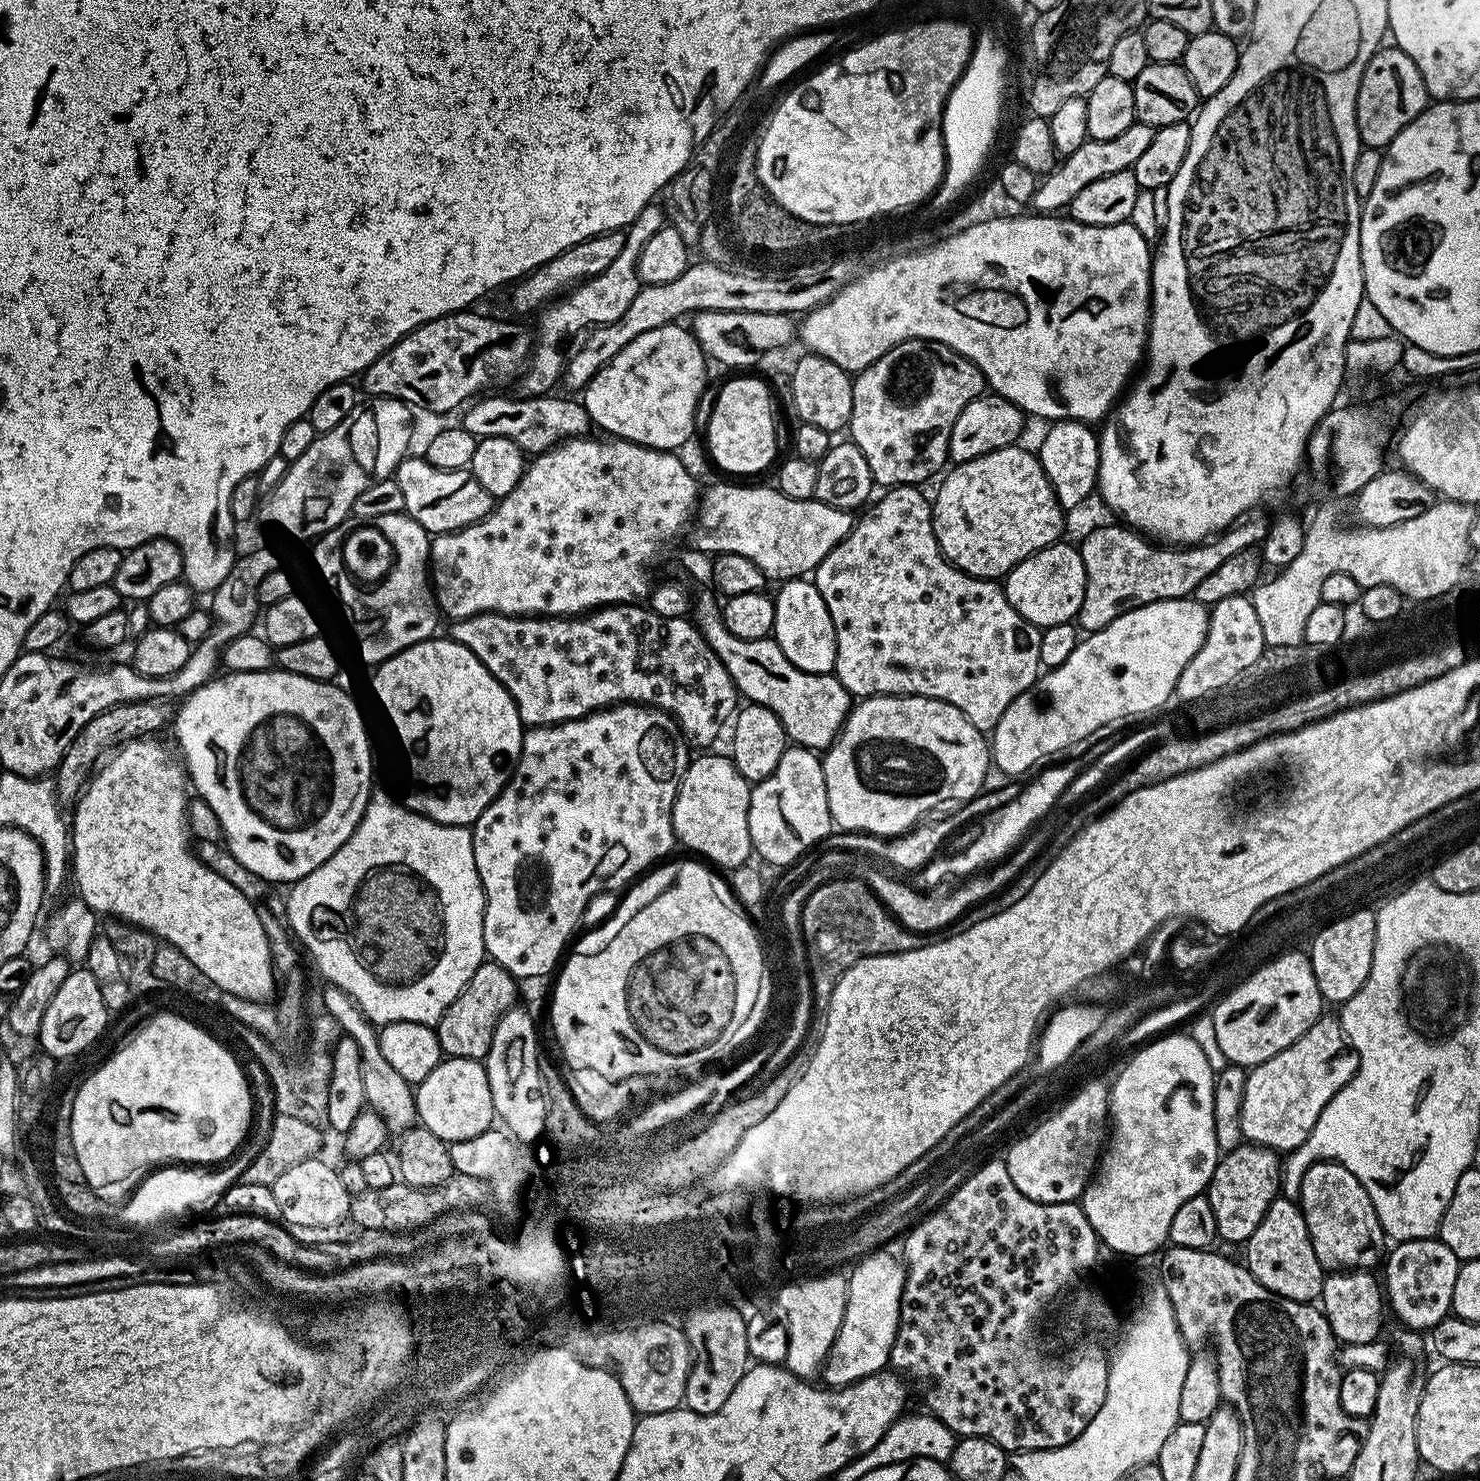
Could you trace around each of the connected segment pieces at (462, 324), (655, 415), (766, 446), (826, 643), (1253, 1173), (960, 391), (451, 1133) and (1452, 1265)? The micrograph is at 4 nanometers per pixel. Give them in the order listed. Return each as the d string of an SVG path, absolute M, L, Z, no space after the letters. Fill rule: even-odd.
M476 310L451 312L442 318L432 319L414 331L408 332L394 346L390 347L365 368L360 381L361 389L372 398L396 399L413 409L426 410L436 414L456 409L470 396L475 397L480 388L486 387L494 378L500 382L513 378L525 367L534 346L534 338L528 331L512 322L496 320L476 313Z
M673 322L666 326L658 326L658 330L646 330L646 334L638 334L638 338L634 338L634 342L630 342L621 352L614 354L614 358L609 364L602 370L598 370L596 377L582 389L584 409L588 411L589 421L595 427L597 424L598 427L605 428L608 431L605 433L622 440L628 440L632 444L640 444L644 448L659 448L661 450L680 450L680 447L691 438L692 431L696 428L696 411L700 408L700 395L703 394L704 382L706 383L709 377L705 364L706 357L699 346L699 342L687 327L679 328L680 326L679 323Z
M736 374L733 376L736 376L733 378L733 380L725 379L723 383L724 384L720 388L720 393L716 396L716 401L712 404L712 413L708 416L708 448L710 451L712 451L712 460L714 463L717 464L718 467L721 468L724 472L733 472L733 477L736 478L752 478L748 476L752 476L755 474L755 472L760 472L763 470L763 468L771 469L773 467L772 459L776 456L776 416L774 413L772 413L772 392L770 389L767 388L766 385L763 384L761 377L759 375L753 374L754 376L740 376L744 374Z
M808 578L786 580L774 592L774 622L771 635L786 658L798 670L827 676L836 671L836 631L834 618L822 602L822 594Z
M1242 1142L1234 1150L1223 1153L1216 1161L1206 1195L1214 1210L1216 1234L1228 1244L1243 1245L1258 1230L1258 1222L1282 1192L1282 1160L1270 1148Z
M907 340L898 346L894 346L890 350L886 350L886 354L882 354L882 358L878 358L870 366L866 366L862 371L855 373L852 382L852 393L854 394L854 406L852 407L852 423L850 425L851 443L858 446L858 450L862 450L862 454L866 454L866 462L870 465L870 474L873 481L877 485L884 484L885 489L899 488L901 486L920 486L923 480L928 480L940 467L943 469L949 463L948 443L950 442L950 430L954 426L954 422L958 422L958 414L962 414L962 410L966 410L966 406L970 406L972 400L976 400L985 391L986 381L984 375L978 370L978 366L967 360L965 356L959 356L953 348L947 348L945 344L933 344L926 340Z
M444 1058L440 1065L421 1084L415 1085L416 1114L426 1130L438 1134L449 1144L466 1138L478 1138L478 1134L493 1127L496 1111L490 1098L490 1082L483 1063L466 1058Z
M1439 1238L1431 1240L1402 1240L1387 1253L1383 1265L1386 1304L1408 1330L1430 1330L1438 1326L1452 1310L1454 1282L1462 1261Z

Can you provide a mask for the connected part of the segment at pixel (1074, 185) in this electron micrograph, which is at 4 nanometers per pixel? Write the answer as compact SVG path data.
M1137 122L1131 124L1126 130L1122 130L1118 138L1085 140L1082 146L1078 146L1078 150L1074 150L1074 154L1063 157L1056 167L1037 183L1030 201L1031 211L1036 214L1059 213L1067 209L1072 200L1078 198L1080 191L1085 186L1090 186L1090 182L1098 182L1098 178L1106 178L1110 174L1131 170L1138 162L1138 158L1142 158L1142 153L1149 148L1155 133L1156 129L1149 124Z

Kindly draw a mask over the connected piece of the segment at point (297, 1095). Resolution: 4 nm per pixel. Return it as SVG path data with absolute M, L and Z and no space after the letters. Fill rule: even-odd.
M320 1010L310 1026L310 1038L306 1054L300 1063L288 1062L273 1043L267 1041L260 1032L248 1027L241 1027L240 1034L248 1046L255 1061L264 1068L272 1084L277 1113L281 1116L301 1118L315 1128L328 1128L330 1073L333 1070L332 1050L342 1035L340 1027L329 1012Z

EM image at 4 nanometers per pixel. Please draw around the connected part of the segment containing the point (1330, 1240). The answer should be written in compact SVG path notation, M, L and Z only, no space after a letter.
M1317 1159L1309 1166L1300 1183L1300 1213L1306 1218L1306 1230L1310 1230L1310 1242L1314 1246L1314 1254L1318 1254L1318 1262L1325 1270L1372 1270L1386 1256L1386 1237L1378 1222L1378 1214L1374 1210L1374 1202L1370 1202L1370 1194L1366 1194L1366 1186L1346 1170L1346 1166L1335 1160Z

